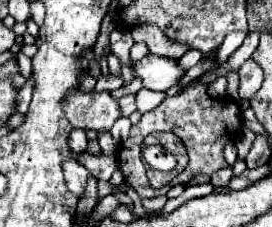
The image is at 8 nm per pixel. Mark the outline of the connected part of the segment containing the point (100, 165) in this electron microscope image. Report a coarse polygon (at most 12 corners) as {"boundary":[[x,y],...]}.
{"boundary":[[77,156],[97,180],[99,198],[115,190],[127,192],[127,184],[113,186],[109,180],[117,170],[115,156]]}

